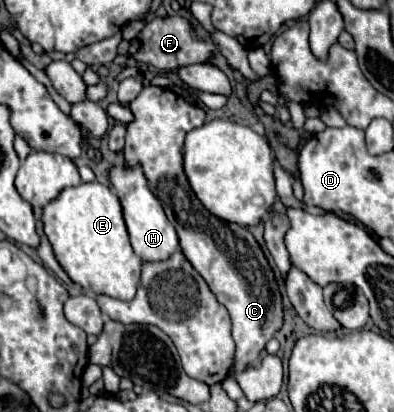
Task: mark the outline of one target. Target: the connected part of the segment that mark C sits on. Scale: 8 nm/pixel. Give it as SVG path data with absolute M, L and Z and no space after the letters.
M145 86L129 108L135 122L127 126L125 160L127 164L143 166L151 192L159 198L169 222L177 230L183 254L231 314L233 340L237 344L235 366L229 374L233 378L235 372L241 372L245 366L251 366L261 358L265 344L283 326L283 298L275 274L253 234L245 226L225 224L211 216L185 178L183 140L189 130L199 128L205 122L205 112L199 106L185 102L179 94L159 86Z

